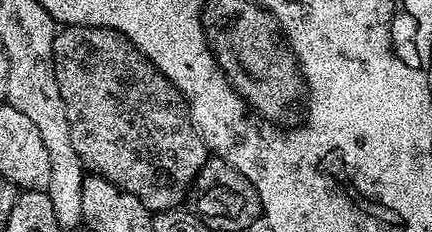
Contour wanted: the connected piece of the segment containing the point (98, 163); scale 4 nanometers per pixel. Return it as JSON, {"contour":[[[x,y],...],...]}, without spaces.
{"contour":[[[68,26],[59,29],[55,33],[54,75],[62,93],[64,108],[68,112],[68,124],[72,132],[72,148],[76,148],[76,156],[80,156],[83,167],[90,174],[98,174],[101,178],[108,179],[112,184],[124,188],[124,192],[132,192],[132,196],[136,196],[136,200],[140,200],[140,204],[147,206],[151,212],[173,210],[181,207],[191,188],[191,183],[208,157],[206,145],[202,142],[202,138],[196,133],[194,126],[190,122],[190,111],[186,109],[186,99],[183,98],[182,93],[123,34],[118,34],[114,30],[100,28],[99,26]]]}

